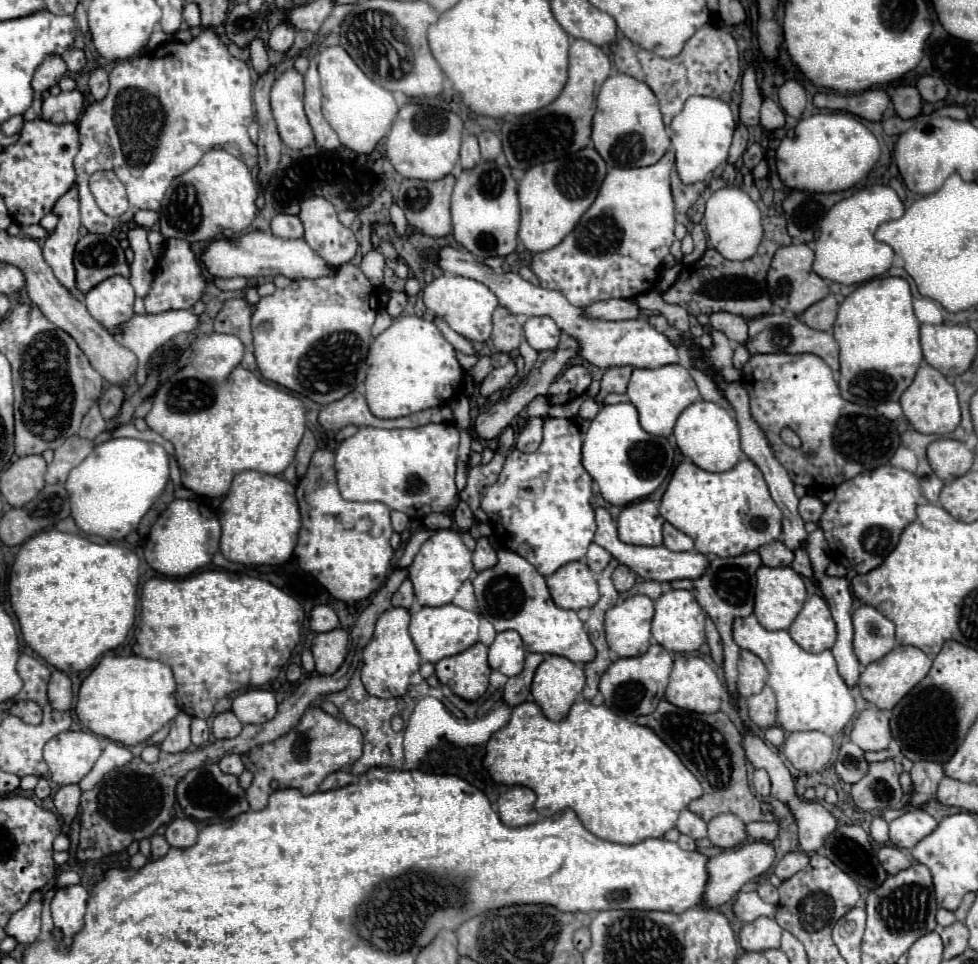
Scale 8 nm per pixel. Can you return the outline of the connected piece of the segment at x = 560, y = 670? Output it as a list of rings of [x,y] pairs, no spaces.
[[[550,654],[538,666],[531,693],[548,720],[564,720],[586,684],[584,670],[564,656]]]

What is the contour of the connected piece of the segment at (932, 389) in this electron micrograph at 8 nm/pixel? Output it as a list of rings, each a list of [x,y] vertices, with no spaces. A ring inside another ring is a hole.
[[[928,364],[918,368],[914,382],[906,388],[906,392],[900,398],[900,406],[912,428],[922,434],[934,434],[934,436],[950,434],[960,424],[960,404],[956,388],[946,380],[946,376],[942,376],[936,368],[930,368]]]

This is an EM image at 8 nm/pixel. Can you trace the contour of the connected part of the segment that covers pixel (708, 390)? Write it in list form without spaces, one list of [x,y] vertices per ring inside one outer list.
[[[690,368],[690,374],[694,376],[694,380],[696,380],[696,384],[698,384],[698,390],[700,390],[700,396],[702,396],[704,400],[710,400],[710,402],[716,402],[716,404],[720,404],[720,406],[724,406],[724,408],[730,408],[730,404],[724,400],[724,396],[722,396],[720,390],[716,388],[712,376],[706,376],[706,374],[702,374],[702,372],[694,370],[694,368]]]

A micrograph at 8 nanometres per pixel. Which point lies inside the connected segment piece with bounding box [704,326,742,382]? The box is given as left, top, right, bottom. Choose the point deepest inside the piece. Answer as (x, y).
(720, 356)

